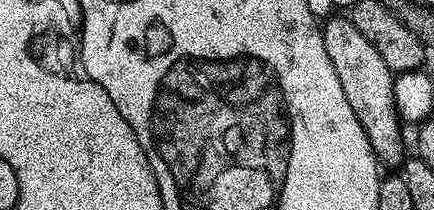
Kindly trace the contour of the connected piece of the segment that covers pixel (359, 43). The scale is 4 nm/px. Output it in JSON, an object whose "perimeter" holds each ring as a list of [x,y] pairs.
{"perimeter":[[[329,17],[323,23],[322,33],[326,44],[326,56],[330,56],[330,64],[334,64],[334,72],[338,72],[338,81],[342,84],[344,102],[350,104],[352,116],[358,120],[361,131],[370,140],[370,148],[374,152],[377,163],[384,168],[399,167],[406,157],[406,151],[404,151],[404,134],[400,131],[402,119],[395,104],[395,77],[392,70],[386,68],[386,60],[378,56],[374,44],[370,44],[370,40],[366,40],[366,36],[362,36],[362,32],[354,28],[351,17],[336,17]]]}

